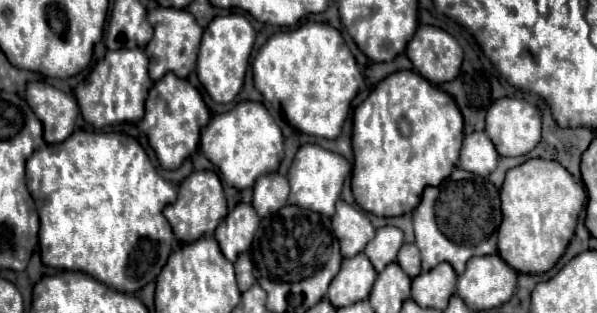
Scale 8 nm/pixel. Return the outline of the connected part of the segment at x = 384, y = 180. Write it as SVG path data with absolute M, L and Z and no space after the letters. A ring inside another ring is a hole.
M396 71L376 85L368 99L354 111L354 169L352 169L352 193L356 203L378 217L398 217L412 213L420 203L422 191L428 185L442 183L458 163L460 145L464 139L464 123L458 105L450 95L430 85L416 71Z

